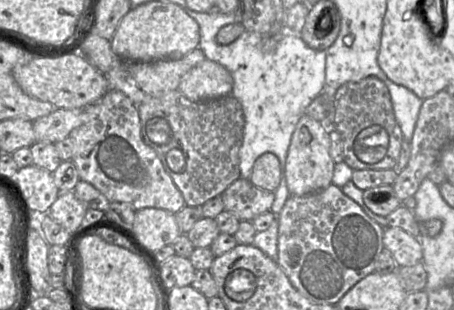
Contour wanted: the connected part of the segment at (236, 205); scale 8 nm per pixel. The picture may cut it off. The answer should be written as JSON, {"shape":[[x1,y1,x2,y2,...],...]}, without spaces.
{"shape":[[239,178,222,194,224,211,232,213,239,221,253,221,271,210,275,194,254,186,250,180]]}

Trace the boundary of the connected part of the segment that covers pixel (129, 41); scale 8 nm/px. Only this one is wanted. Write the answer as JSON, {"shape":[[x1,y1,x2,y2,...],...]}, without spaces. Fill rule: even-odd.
{"shape":[[150,1,130,9,110,42,113,53,128,62,178,60,199,46,200,28,178,4]]}

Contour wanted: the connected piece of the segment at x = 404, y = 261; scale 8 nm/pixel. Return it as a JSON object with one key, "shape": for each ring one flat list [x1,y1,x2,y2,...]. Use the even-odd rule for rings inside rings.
{"shape":[[399,227,384,228,383,246,392,254,398,267,422,262,423,251,419,238]]}

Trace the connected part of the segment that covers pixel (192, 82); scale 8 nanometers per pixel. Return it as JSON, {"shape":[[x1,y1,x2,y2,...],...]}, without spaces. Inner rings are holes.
{"shape":[[205,58,181,79,178,91,194,102,231,95,233,77,221,64]]}

